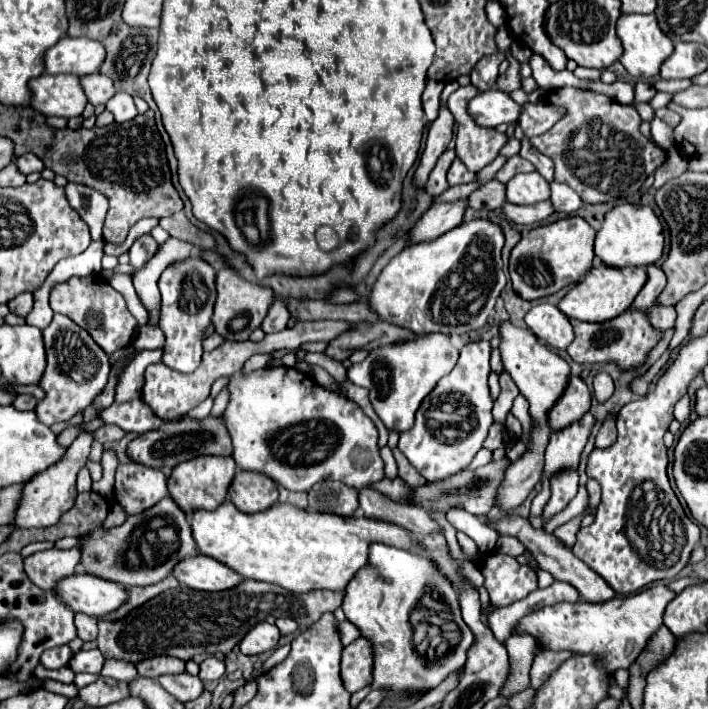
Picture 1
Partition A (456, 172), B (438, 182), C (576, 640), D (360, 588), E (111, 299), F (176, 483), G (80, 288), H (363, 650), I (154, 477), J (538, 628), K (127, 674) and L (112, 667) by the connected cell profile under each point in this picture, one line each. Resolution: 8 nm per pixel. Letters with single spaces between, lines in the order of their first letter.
A
B
C J
D
E G
F
H
I
K L

